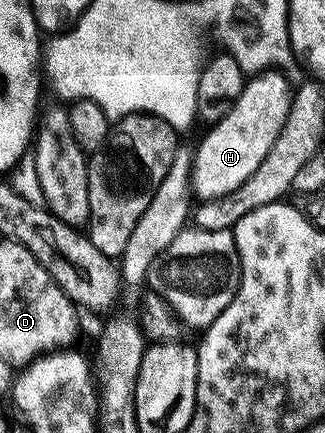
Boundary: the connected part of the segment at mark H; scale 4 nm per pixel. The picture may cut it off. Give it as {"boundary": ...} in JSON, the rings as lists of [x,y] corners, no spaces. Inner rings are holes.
{"boundary":[[[264,71],[254,74],[246,82],[235,101],[230,102],[223,117],[210,126],[199,149],[193,155],[193,193],[196,198],[223,197],[229,191],[241,187],[253,171],[269,155],[275,140],[287,122],[291,111],[293,85],[279,71]]]}

